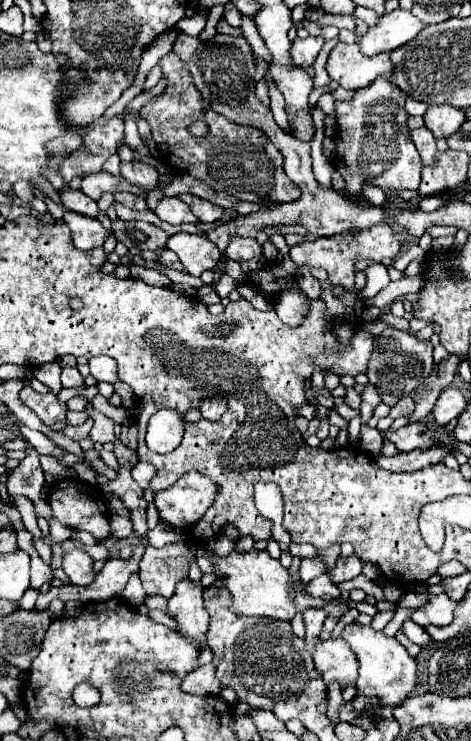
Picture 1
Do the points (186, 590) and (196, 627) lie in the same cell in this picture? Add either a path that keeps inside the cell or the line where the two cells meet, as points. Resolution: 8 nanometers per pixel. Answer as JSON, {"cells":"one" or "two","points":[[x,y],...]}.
{"cells":"one","points":[[191,610]]}

